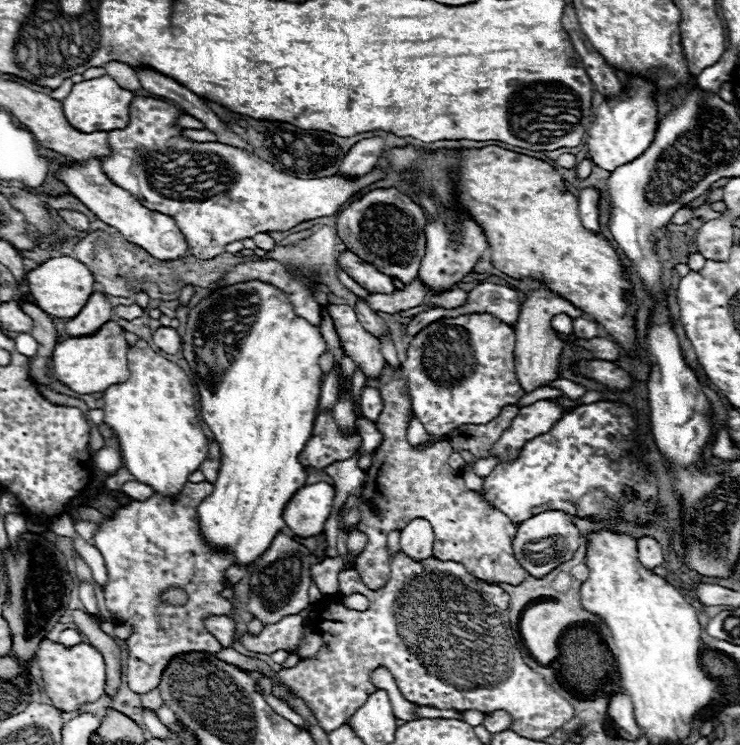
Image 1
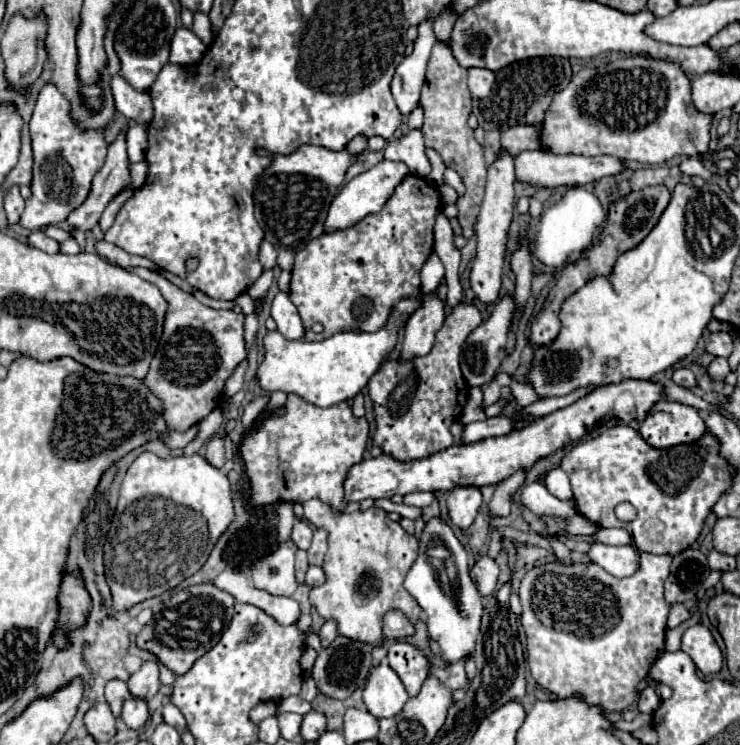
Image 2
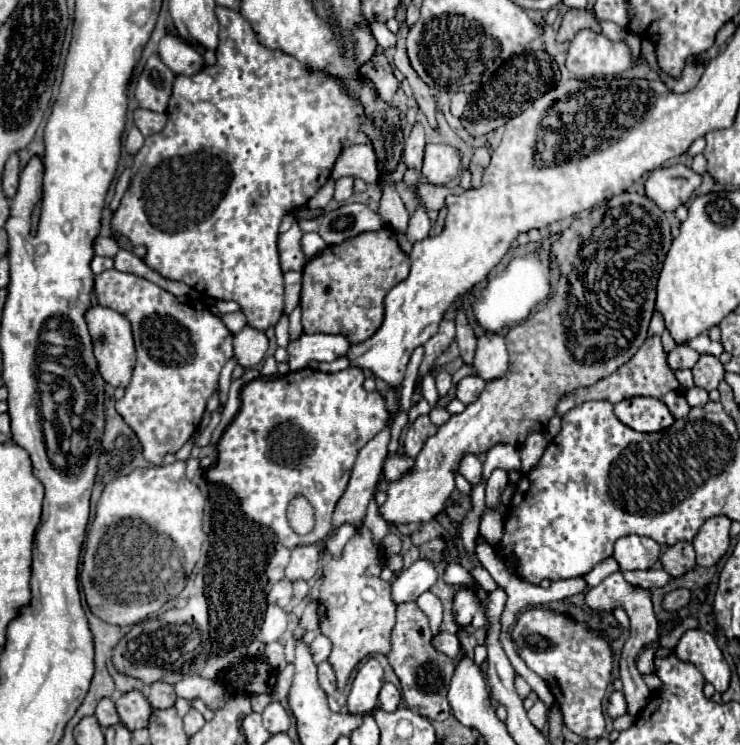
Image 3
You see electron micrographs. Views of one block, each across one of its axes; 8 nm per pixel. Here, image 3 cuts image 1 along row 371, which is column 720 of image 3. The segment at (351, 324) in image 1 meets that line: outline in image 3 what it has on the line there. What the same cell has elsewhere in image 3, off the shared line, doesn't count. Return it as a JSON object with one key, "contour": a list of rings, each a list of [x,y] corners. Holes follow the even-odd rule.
{"contour":[[[702,354],[696,362],[696,366],[692,368],[694,374],[694,384],[706,390],[714,390],[718,388],[718,384],[724,380],[724,364],[710,354]]]}

